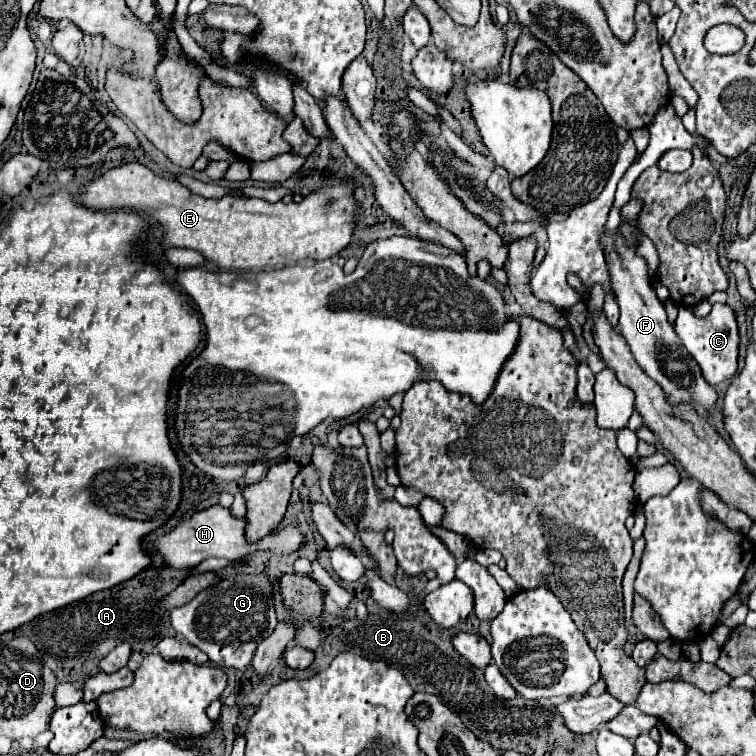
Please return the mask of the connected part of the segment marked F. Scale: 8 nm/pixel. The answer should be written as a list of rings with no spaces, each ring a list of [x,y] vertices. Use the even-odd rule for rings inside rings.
[[[617,232],[617,240],[613,242],[609,234],[603,234],[603,248],[607,252],[609,270],[611,270],[611,288],[617,296],[617,304],[621,310],[619,318],[619,332],[627,340],[637,364],[649,374],[665,392],[667,402],[671,406],[679,404],[693,404],[701,406],[705,410],[715,408],[717,404],[717,390],[703,378],[699,364],[687,354],[685,346],[681,346],[679,336],[667,322],[667,314],[663,308],[663,302],[657,298],[655,290],[649,282],[647,262],[643,258],[635,256],[633,246],[627,246]]]

